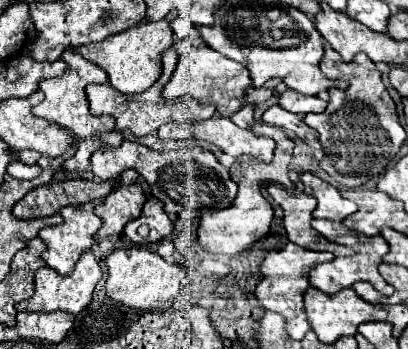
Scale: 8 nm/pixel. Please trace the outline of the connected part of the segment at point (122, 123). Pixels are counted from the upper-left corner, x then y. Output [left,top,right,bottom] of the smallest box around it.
[86,48,176,136]

